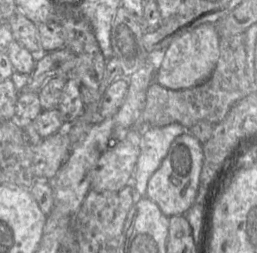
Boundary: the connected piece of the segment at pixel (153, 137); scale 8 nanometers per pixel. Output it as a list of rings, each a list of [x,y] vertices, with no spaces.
[[[178,123],[164,127],[147,127],[141,131],[140,155],[138,157],[131,187],[137,197],[146,197],[147,185],[159,169],[176,137],[188,130]]]

